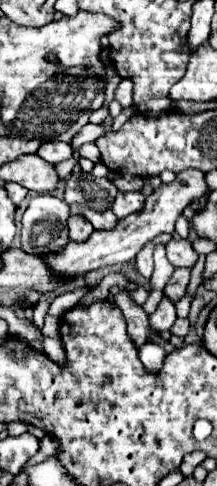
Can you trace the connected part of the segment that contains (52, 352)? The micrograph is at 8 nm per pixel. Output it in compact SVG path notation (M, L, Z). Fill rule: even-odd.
M43 336L43 348L45 348L45 354L47 354L47 358L51 358L53 362L57 362L57 364L65 364L67 362L67 356L65 356L65 348L63 348L63 344L59 342L59 340L51 340L51 338L47 338L47 336Z

